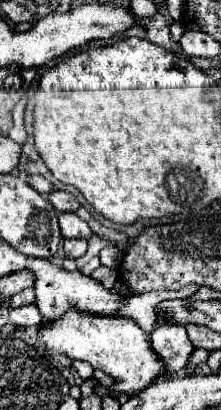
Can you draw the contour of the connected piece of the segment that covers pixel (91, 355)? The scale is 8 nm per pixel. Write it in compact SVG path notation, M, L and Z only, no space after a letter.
M69 308L61 318L45 322L39 328L39 340L47 346L49 352L65 354L73 360L85 360L93 368L99 368L105 374L113 376L117 380L113 386L115 394L137 394L147 388L151 380L165 372L161 360L149 346L149 336L145 336L145 332L125 316L97 316Z

